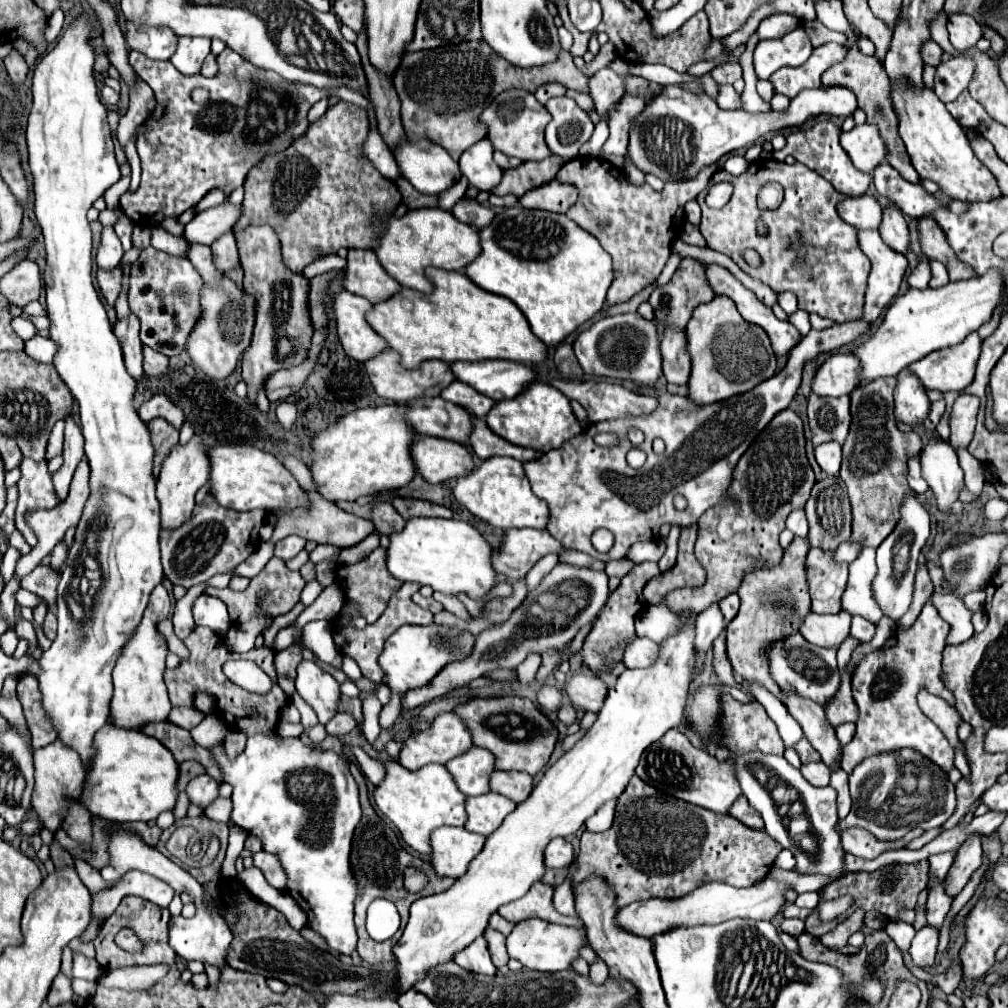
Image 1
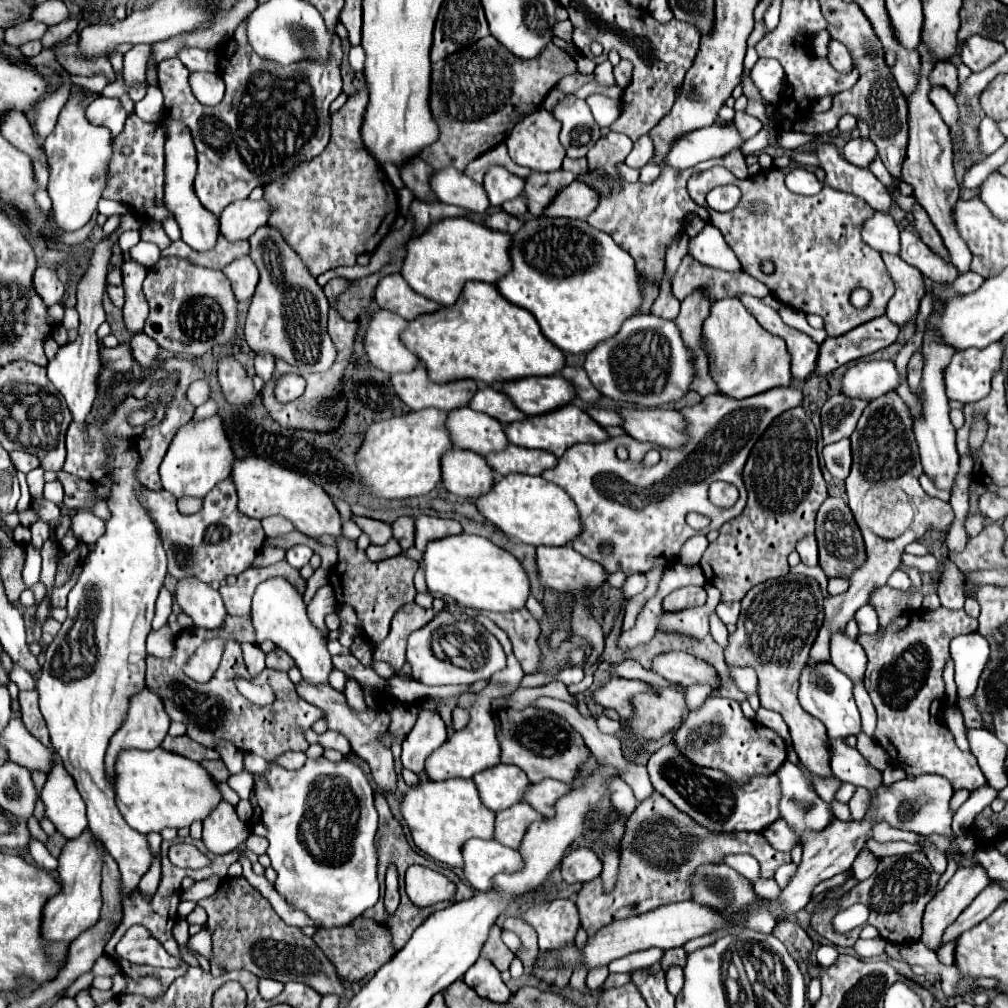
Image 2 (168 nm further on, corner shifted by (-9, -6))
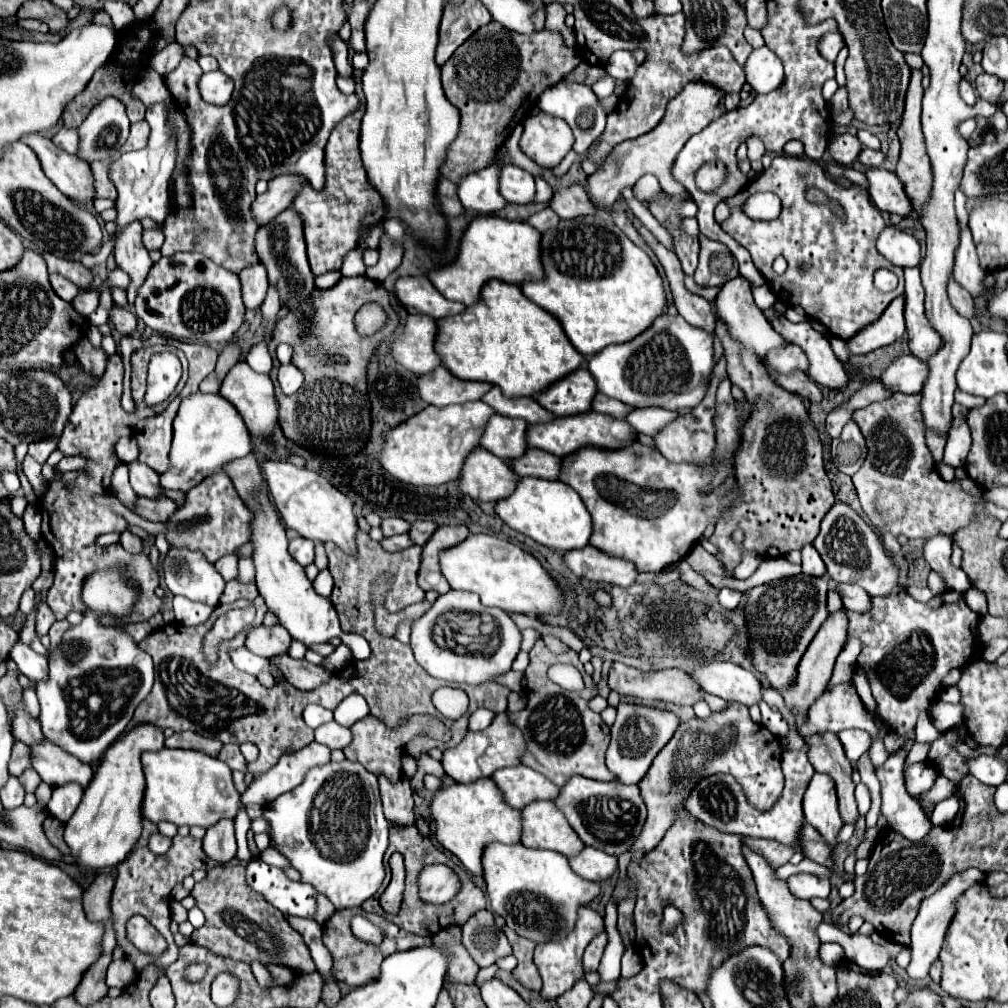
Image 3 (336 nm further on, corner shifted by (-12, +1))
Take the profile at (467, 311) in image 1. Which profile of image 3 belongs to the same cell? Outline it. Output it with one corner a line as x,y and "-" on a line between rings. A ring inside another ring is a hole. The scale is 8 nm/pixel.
501,280
485,282
481,296
475,304
467,306
465,312
447,316
437,320
437,336
435,336
435,352
441,358
441,364
461,380
481,380
501,388
505,396
533,396
547,388
549,384
557,382
561,376
573,372
585,358
569,344
561,326
537,304
529,302
523,296
517,284
507,284

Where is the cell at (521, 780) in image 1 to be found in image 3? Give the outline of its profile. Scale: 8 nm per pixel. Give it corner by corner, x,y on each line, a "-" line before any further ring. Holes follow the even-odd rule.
571,776
565,786
561,786
559,796
553,802
587,846
603,850
611,856
619,856
631,848
647,818
647,808
641,800
639,788
617,784
617,780
599,782
585,776

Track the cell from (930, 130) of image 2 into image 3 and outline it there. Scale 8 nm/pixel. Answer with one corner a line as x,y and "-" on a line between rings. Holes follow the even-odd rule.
959,226
959,246
955,250
953,276
963,288
967,288
971,292
971,296
983,294
985,288
981,288
981,276
985,276
985,272
979,266
971,230
965,226

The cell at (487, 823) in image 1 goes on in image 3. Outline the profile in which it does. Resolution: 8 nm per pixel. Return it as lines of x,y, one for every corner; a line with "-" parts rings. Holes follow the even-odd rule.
535,800
521,812
521,844
527,848
555,850
563,856
573,856
585,846
581,838
569,828
561,810
549,800

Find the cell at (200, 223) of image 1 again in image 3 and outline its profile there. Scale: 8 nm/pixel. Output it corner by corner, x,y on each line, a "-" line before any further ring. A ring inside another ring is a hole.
277,176
277,178
269,180
269,190
265,194
257,196
251,204
253,222
257,226
265,226
279,212
287,210
303,182
307,182
303,176

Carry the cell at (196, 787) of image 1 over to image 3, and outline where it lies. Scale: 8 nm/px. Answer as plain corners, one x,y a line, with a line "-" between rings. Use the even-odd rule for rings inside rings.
223,818
217,824
213,824
203,838
203,850
207,852
207,856
217,860
219,864
225,864
231,858
235,858
237,844
235,844
233,820

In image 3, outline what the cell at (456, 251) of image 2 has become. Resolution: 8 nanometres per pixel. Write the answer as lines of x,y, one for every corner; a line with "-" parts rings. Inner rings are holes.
475,216
463,232
457,258
447,266
429,270
427,278
445,298
471,306
477,302
481,286
491,278
521,284
525,280
543,276
537,248
539,236
541,234
525,222
511,222
499,216

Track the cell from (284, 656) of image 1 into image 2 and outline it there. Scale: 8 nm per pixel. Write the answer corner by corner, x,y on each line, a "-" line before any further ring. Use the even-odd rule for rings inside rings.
274,649
274,651
266,653
266,667
270,667
270,669
288,671
292,665
294,665
294,659
290,659
290,655
286,655
286,651
282,651
282,649

